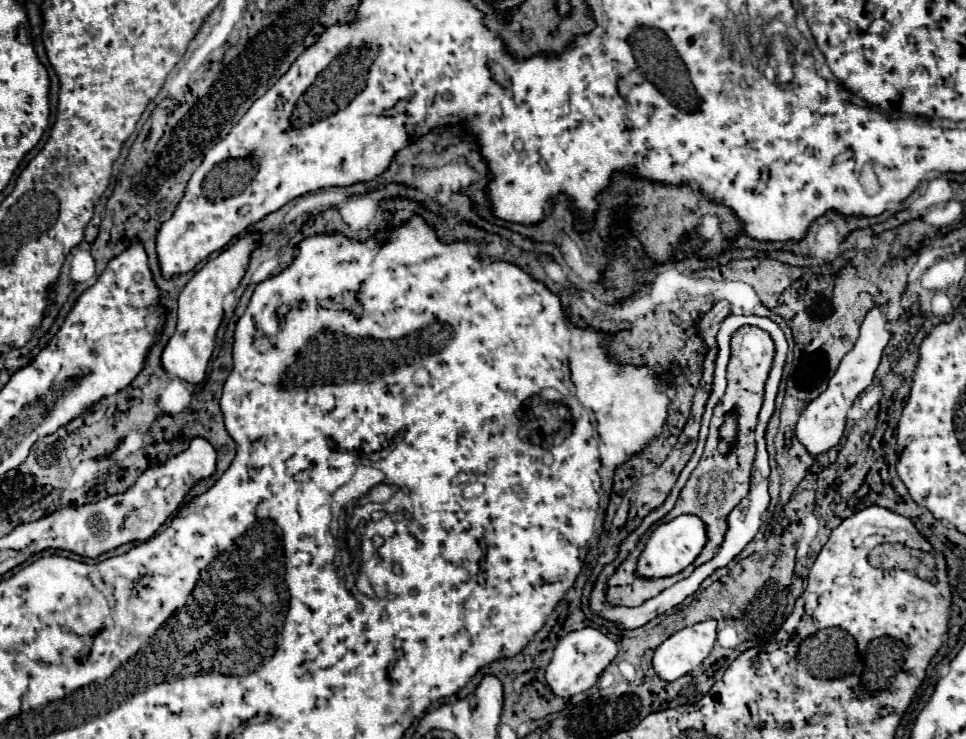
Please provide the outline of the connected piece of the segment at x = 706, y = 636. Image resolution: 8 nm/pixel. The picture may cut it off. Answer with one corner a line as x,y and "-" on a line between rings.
705,620
679,630
665,640
653,656
653,668
665,682
673,682
695,670
711,652
717,638
717,622

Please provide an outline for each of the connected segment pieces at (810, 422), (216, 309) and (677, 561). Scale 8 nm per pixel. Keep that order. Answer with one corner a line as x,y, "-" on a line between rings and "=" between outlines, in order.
873,306
867,312
867,316
865,316
865,320
861,324
861,336
859,336
855,348
841,360
839,370
829,380
827,390
819,398
815,398
803,410
803,414
799,416
799,422
795,426
795,436
807,448
809,454
817,456
817,454
823,454
823,452
827,452
827,450
831,450
833,446
839,444
839,440
843,436
843,430
845,430
847,410
851,408
855,398
871,384
873,374
875,374
875,370
879,366
879,360
881,360
881,352
887,346
889,338
891,338
889,322
885,320
885,314
883,314
881,306
=
247,234
245,238
239,238
233,246
225,248
217,258
209,260
181,290
179,294
179,322
175,334
169,338
163,354
161,364
167,370
167,374
187,380
187,382
201,382
205,378
207,362
215,348
215,334
223,318
223,298
233,292
249,264
249,256
257,246
257,234
=
677,516
675,520
667,522
667,524
659,524
655,528
655,532
651,534
645,550
639,556
637,562
637,574
645,576
645,578
663,578
663,576
673,576
677,572
681,572
683,568
687,568
697,554
701,552
701,548
705,546
705,526
697,516

